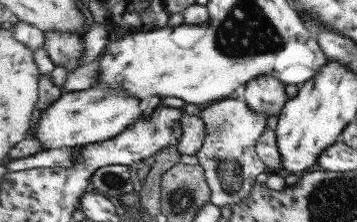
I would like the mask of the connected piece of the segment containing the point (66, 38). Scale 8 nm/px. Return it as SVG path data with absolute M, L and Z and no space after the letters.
M58 30L47 31L45 32L45 48L55 65L66 66L69 69L69 72L74 71L74 69L78 69L80 65L83 65L81 57L83 56L85 45L81 40L80 34L76 35L76 33Z

